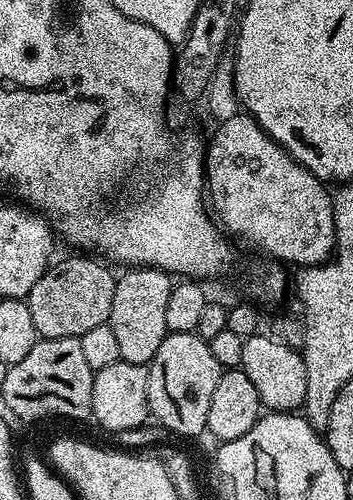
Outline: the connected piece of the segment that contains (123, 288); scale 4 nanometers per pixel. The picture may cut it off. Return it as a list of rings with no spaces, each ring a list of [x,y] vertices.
[[[129,268],[125,275],[117,278],[115,300],[111,300],[111,316],[108,325],[119,343],[121,361],[148,366],[150,360],[159,352],[167,328],[167,300],[175,285],[170,275],[148,268]]]

